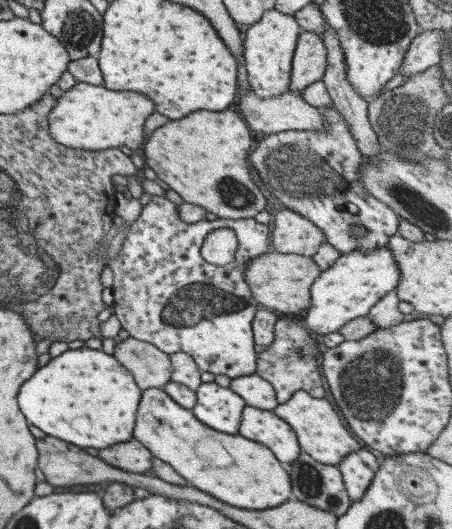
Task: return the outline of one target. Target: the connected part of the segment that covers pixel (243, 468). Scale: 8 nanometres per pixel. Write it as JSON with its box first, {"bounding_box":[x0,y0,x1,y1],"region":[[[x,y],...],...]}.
{"bounding_box":[133,388,291,509],"region":[[[147,388],[141,390],[137,413],[135,413],[135,425],[133,425],[133,437],[145,446],[152,457],[169,464],[177,474],[187,479],[193,487],[205,491],[207,495],[239,509],[269,509],[277,507],[289,499],[291,485],[286,468],[279,465],[279,461],[271,455],[269,449],[256,441],[241,437],[241,435],[221,433],[202,424],[193,417],[191,410],[183,409],[174,402],[162,388]]]}

